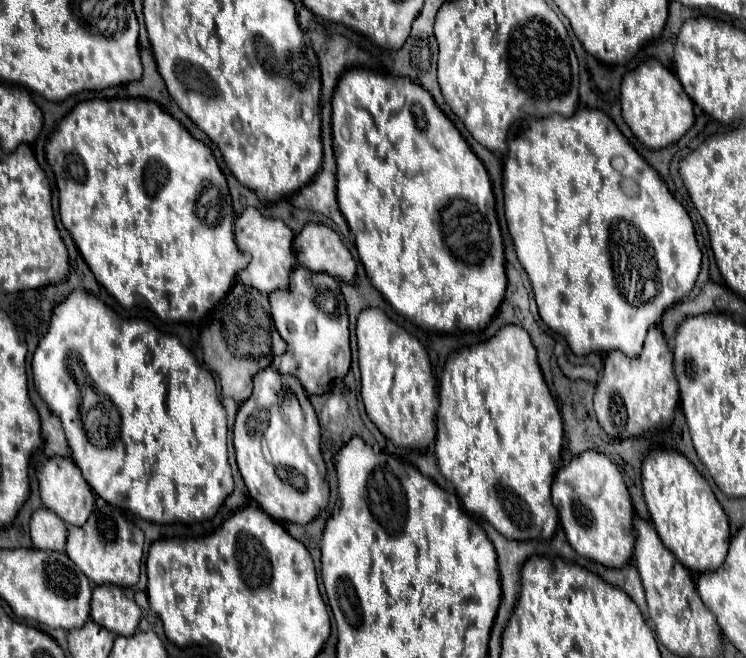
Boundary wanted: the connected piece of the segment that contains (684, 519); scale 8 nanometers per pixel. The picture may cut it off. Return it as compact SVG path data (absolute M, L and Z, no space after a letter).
M655 448L641 464L643 496L663 544L693 572L717 570L729 550L729 520L693 462L675 448Z

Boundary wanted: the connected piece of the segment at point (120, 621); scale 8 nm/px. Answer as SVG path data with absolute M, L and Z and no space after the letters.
M95 586L91 600L91 618L117 636L133 636L141 618L141 610L119 588Z

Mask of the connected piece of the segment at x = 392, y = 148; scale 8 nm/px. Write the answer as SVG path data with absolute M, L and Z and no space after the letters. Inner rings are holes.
M349 68L333 94L331 100L331 128L333 128L333 152L337 160L337 198L339 198L339 210L343 212L351 232L355 234L355 246L359 252L359 258L365 266L367 278L371 284L381 292L381 296L403 316L407 316L413 324L417 324L423 330L429 332L475 332L483 330L493 314L499 310L499 304L505 294L507 276L505 276L505 258L503 258L503 240L501 230L497 224L497 212L495 212L495 196L491 188L489 174L483 166L483 162L473 154L471 146L465 142L465 138L459 134L455 124L441 112L441 108L435 104L433 96L417 82L409 78L393 76L391 74L379 74L375 70L367 68Z

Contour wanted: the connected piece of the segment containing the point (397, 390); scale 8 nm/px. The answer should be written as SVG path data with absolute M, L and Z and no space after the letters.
M367 308L357 318L357 346L361 368L361 396L371 422L395 446L425 450L435 438L435 412L439 405L435 378L425 346L396 322L389 320L381 308Z

